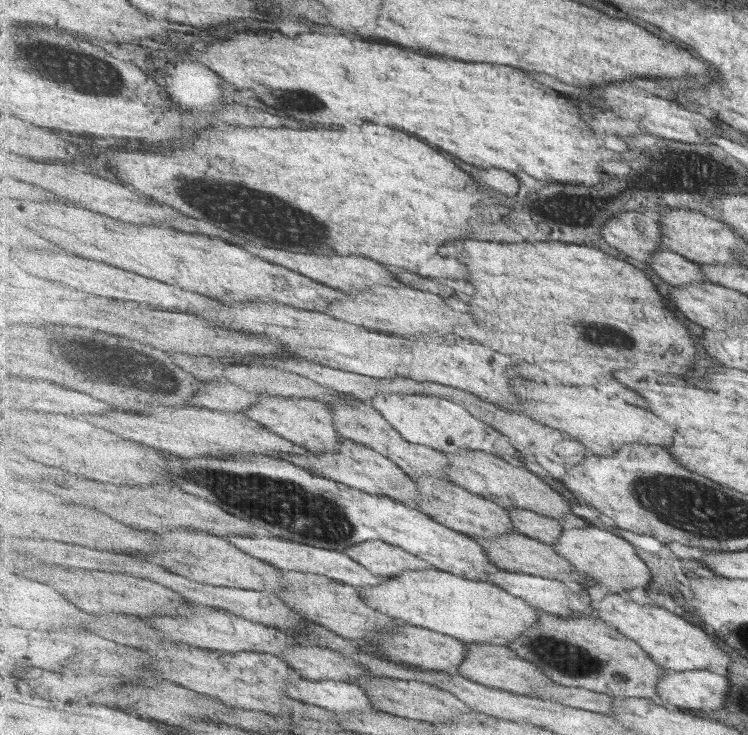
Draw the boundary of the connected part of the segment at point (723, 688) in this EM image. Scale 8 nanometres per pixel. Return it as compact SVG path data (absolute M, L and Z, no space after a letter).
M669 669L666 675L658 682L658 696L664 702L682 708L697 708L697 710L721 710L727 704L731 694L731 680L721 674L709 670L685 670L683 672Z

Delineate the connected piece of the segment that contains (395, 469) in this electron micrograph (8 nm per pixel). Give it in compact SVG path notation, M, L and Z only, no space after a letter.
M346 440L344 451L338 453L308 453L308 454L278 454L278 458L291 461L297 466L305 467L317 475L334 481L345 482L347 486L363 490L369 494L388 496L402 503L417 506L419 500L419 486L393 459L373 451L367 445Z

